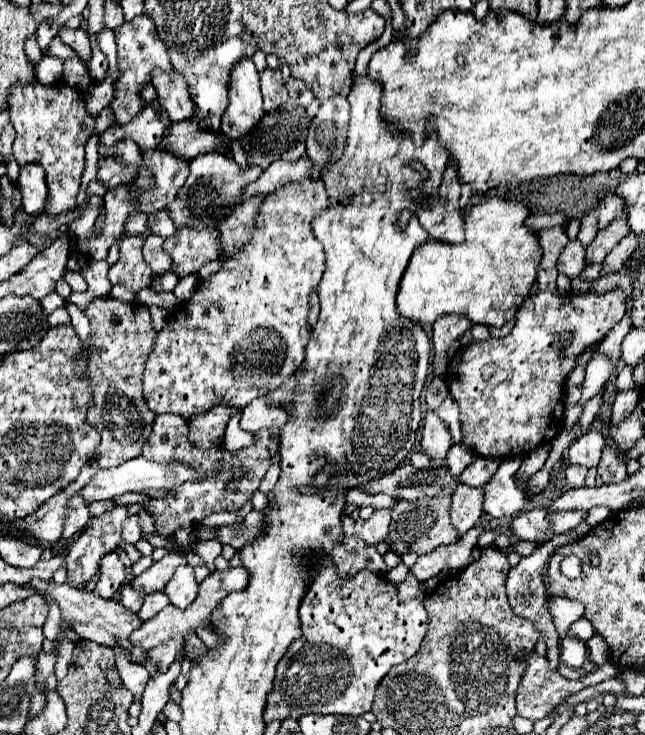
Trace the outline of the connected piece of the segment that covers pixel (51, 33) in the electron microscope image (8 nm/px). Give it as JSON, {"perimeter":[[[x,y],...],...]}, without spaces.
{"perimeter":[[[40,23],[38,31],[36,31],[36,41],[38,41],[38,45],[40,45],[42,51],[46,51],[50,47],[50,43],[52,43],[54,37],[56,37],[56,31],[48,23]]]}

